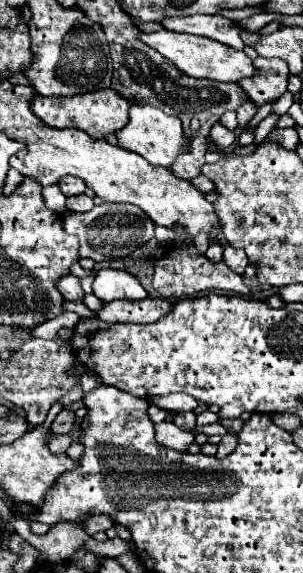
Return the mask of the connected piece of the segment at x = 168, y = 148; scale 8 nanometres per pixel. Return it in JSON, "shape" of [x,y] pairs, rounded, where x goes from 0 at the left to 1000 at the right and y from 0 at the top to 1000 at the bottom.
{"shape":[[[459,182],[432,185],[426,216],[386,230],[386,241],[393,241],[393,255],[399,258],[439,262],[439,265],[465,269],[498,290],[538,290],[538,293],[564,293],[578,276],[611,269],[611,265],[624,265],[624,258],[630,258],[630,248],[611,237],[591,206],[551,202],[525,188],[459,185]]]}

